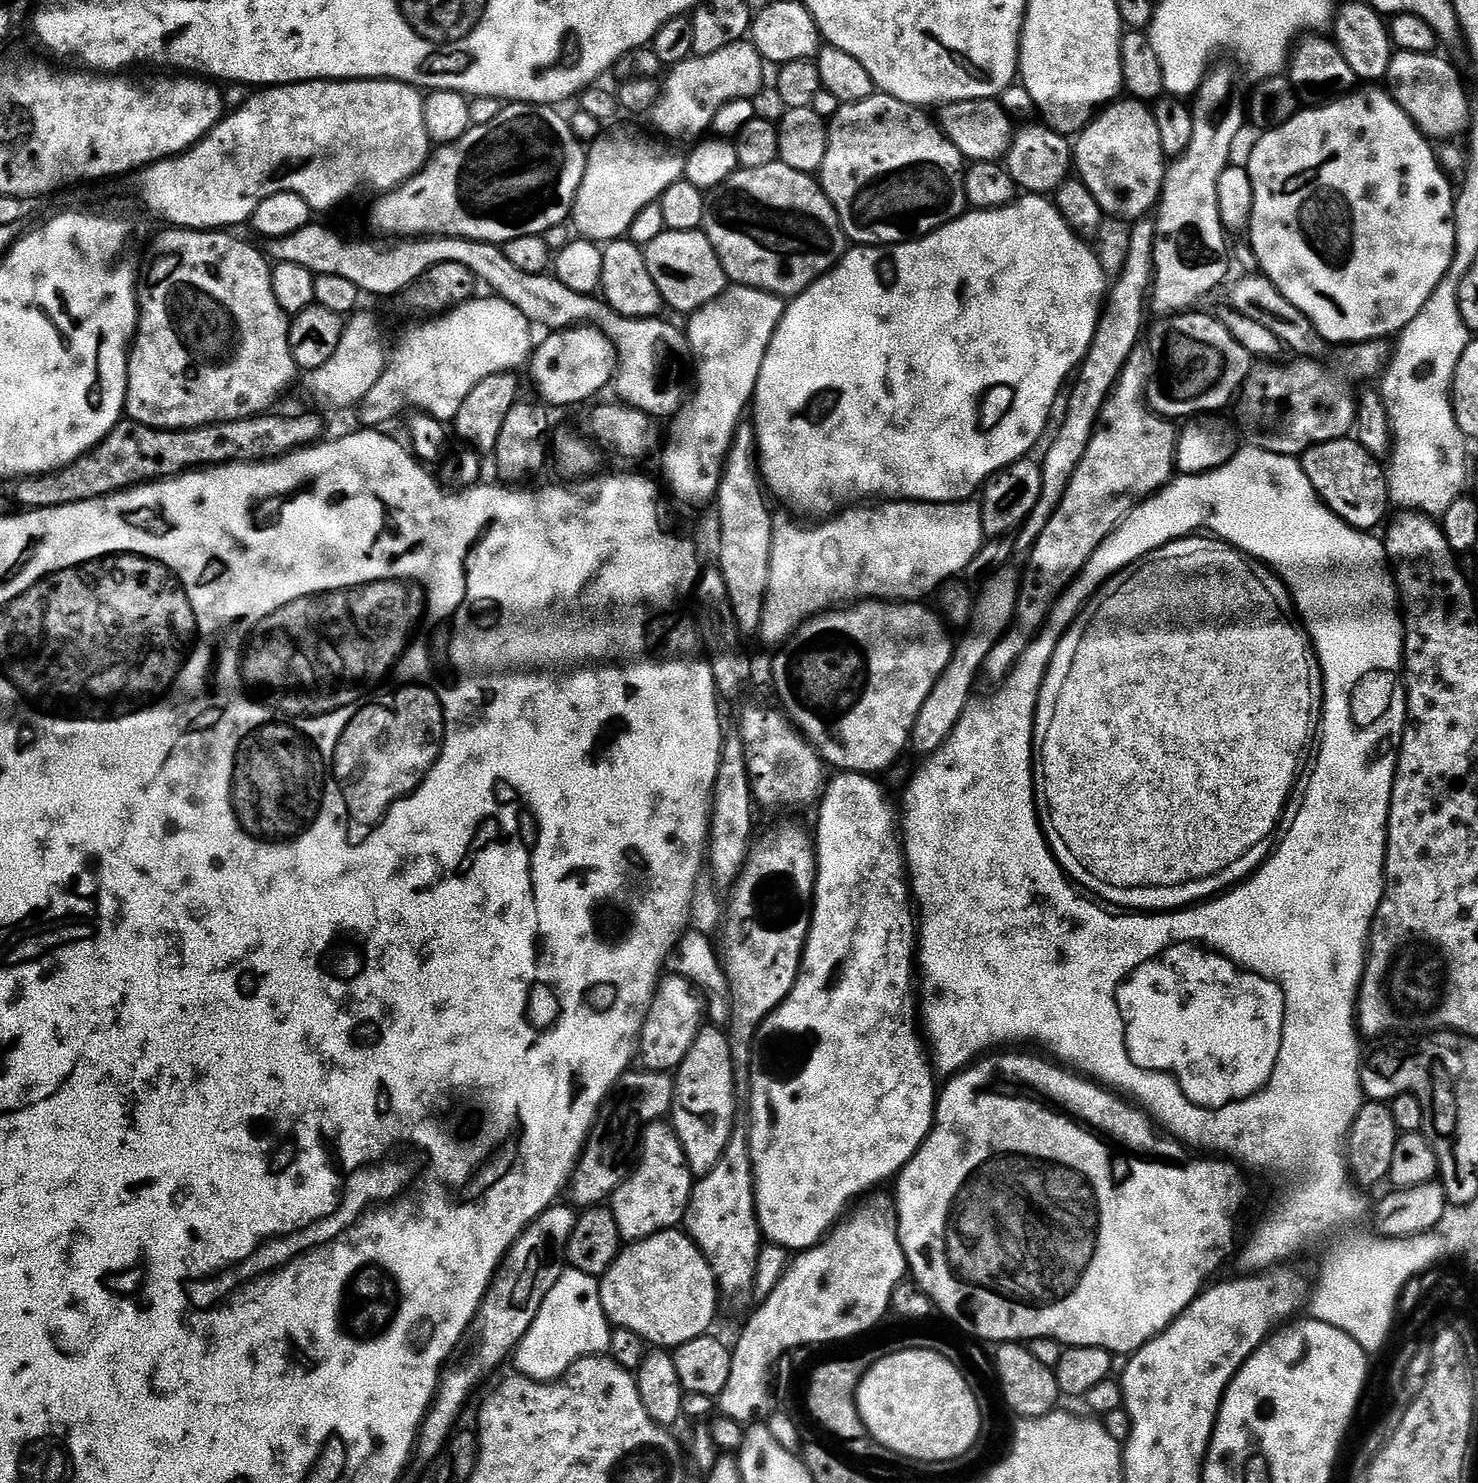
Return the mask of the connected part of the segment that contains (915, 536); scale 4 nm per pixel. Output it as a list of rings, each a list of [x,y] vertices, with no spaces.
[[[910,500],[884,502],[880,508],[852,506],[833,515],[817,528],[799,528],[792,520],[776,516],[772,522],[769,586],[765,594],[758,638],[764,644],[783,646],[793,632],[813,616],[849,602],[875,598],[880,602],[920,602],[940,585],[967,573],[970,562],[986,542],[980,506],[976,502],[921,504]]]

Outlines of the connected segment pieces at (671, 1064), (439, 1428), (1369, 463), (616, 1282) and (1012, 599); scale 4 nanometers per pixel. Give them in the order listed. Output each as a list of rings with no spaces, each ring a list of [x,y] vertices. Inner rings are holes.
[[[668,974],[656,986],[652,1004],[644,1015],[644,1025],[638,1037],[638,1060],[647,1071],[671,1073],[686,1058],[704,1020],[704,1008],[697,989],[686,978]],[[701,1004],[701,1005],[700,1005]],[[704,1020],[704,1021],[703,1021]]]
[[[553,1204],[534,1223],[529,1224],[500,1261],[491,1286],[485,1292],[475,1316],[471,1317],[469,1324],[472,1325],[469,1326],[464,1341],[461,1344],[459,1341],[459,1351],[440,1373],[436,1397],[432,1399],[420,1433],[416,1435],[415,1463],[431,1465],[441,1455],[457,1429],[456,1423],[459,1422],[472,1391],[507,1356],[509,1359],[515,1353],[516,1345],[520,1343],[526,1330],[530,1330],[538,1314],[538,1306],[542,1306],[546,1294],[550,1294],[554,1282],[558,1282],[558,1278],[564,1273],[568,1239],[576,1225],[577,1213],[571,1207],[563,1208],[562,1204]]]
[[[1357,439],[1314,445],[1304,451],[1302,463],[1306,478],[1310,478],[1314,490],[1334,516],[1361,530],[1376,530],[1380,523],[1380,527],[1385,523],[1390,509],[1387,475],[1381,461],[1366,451]]]
[[[684,1230],[659,1232],[645,1240],[621,1247],[614,1262],[599,1277],[602,1310],[617,1328],[638,1334],[657,1349],[675,1350],[686,1342],[705,1335],[716,1320],[716,1303],[722,1300],[714,1270],[702,1250]]]
[[[1009,566],[994,574],[988,580],[983,581],[976,597],[976,605],[972,611],[972,623],[968,625],[964,636],[954,648],[952,660],[942,670],[938,682],[934,682],[934,690],[930,690],[930,698],[922,702],[922,710],[918,710],[918,718],[914,729],[914,748],[923,754],[931,754],[941,748],[950,738],[954,726],[970,706],[968,695],[976,684],[976,679],[981,679],[982,669],[990,650],[998,646],[998,642],[1006,634],[1006,630],[1012,625],[1016,617],[1018,606],[1018,594],[1020,593],[1020,582],[1022,579],[1019,571]]]

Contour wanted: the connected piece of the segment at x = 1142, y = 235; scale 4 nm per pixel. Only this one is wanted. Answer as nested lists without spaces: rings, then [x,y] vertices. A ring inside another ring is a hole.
[[[1144,217],[1132,225],[1130,248],[1126,256],[1123,272],[1115,278],[1105,306],[1101,313],[1091,348],[1084,356],[1075,380],[1069,389],[1068,406],[1064,419],[1059,423],[1059,430],[1047,450],[1044,460],[1041,459],[1042,494],[1035,503],[1034,510],[1020,526],[1015,535],[1016,552],[1026,554],[1036,544],[1047,522],[1056,513],[1061,504],[1077,466],[1085,457],[1089,442],[1097,428],[1104,403],[1110,397],[1115,384],[1127,364],[1127,360],[1136,351],[1138,338],[1144,324],[1144,314],[1148,312],[1148,297],[1153,284],[1154,244],[1156,240],[1156,223],[1151,217]]]

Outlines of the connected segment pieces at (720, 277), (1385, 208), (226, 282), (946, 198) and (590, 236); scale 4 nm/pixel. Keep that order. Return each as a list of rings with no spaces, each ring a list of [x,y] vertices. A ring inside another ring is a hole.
[[[702,230],[665,231],[654,238],[654,242],[643,245],[646,270],[654,278],[665,305],[676,312],[693,314],[714,299],[718,299],[729,287],[728,275],[722,270],[722,262],[710,246],[710,238]]]
[[[1364,86],[1348,96],[1321,104],[1324,104],[1321,108],[1305,107],[1294,118],[1290,118],[1290,122],[1267,129],[1248,156],[1246,167],[1254,186],[1252,223],[1247,231],[1247,235],[1252,236],[1252,252],[1260,263],[1259,271],[1310,320],[1314,331],[1329,345],[1355,346],[1365,344],[1368,340],[1392,338],[1403,332],[1404,327],[1420,313],[1422,306],[1426,306],[1430,294],[1434,294],[1438,282],[1442,282],[1446,270],[1450,270],[1450,262],[1456,249],[1452,217],[1454,184],[1448,181],[1447,174],[1436,161],[1436,152],[1432,149],[1435,148],[1433,141],[1420,131],[1410,114],[1406,114],[1406,110],[1398,106],[1392,93],[1383,87]]]
[[[169,227],[152,244],[152,261],[148,264],[148,273],[143,273],[138,284],[138,303],[140,306],[140,320],[136,323],[136,339],[130,345],[128,354],[128,389],[124,399],[124,411],[127,419],[151,428],[165,428],[166,430],[182,430],[183,428],[201,428],[207,424],[225,424],[235,420],[251,420],[269,411],[268,408],[288,387],[292,379],[298,375],[298,369],[288,337],[290,317],[278,306],[274,298],[272,285],[273,265],[263,251],[260,252],[244,240],[232,236],[228,230],[197,230],[195,228]]]
[[[874,94],[862,102],[853,104],[841,104],[838,114],[833,116],[828,124],[828,145],[826,146],[826,158],[820,171],[818,179],[820,188],[830,198],[834,210],[840,219],[840,225],[844,228],[844,234],[849,241],[856,246],[891,246],[894,244],[903,244],[909,240],[915,240],[921,236],[929,236],[931,232],[938,231],[942,226],[946,226],[951,220],[956,220],[963,216],[969,207],[964,177],[966,175],[966,161],[958,146],[950,142],[947,136],[940,130],[939,123],[927,120],[925,113],[919,108],[912,107],[906,102],[898,102],[898,98],[885,96],[883,94]]]
[[[630,130],[620,136],[604,136],[593,141],[587,153],[586,174],[570,220],[575,233],[592,243],[612,243],[625,237],[642,209],[659,201],[661,194],[684,176],[685,157],[682,154],[669,151],[656,141]]]

